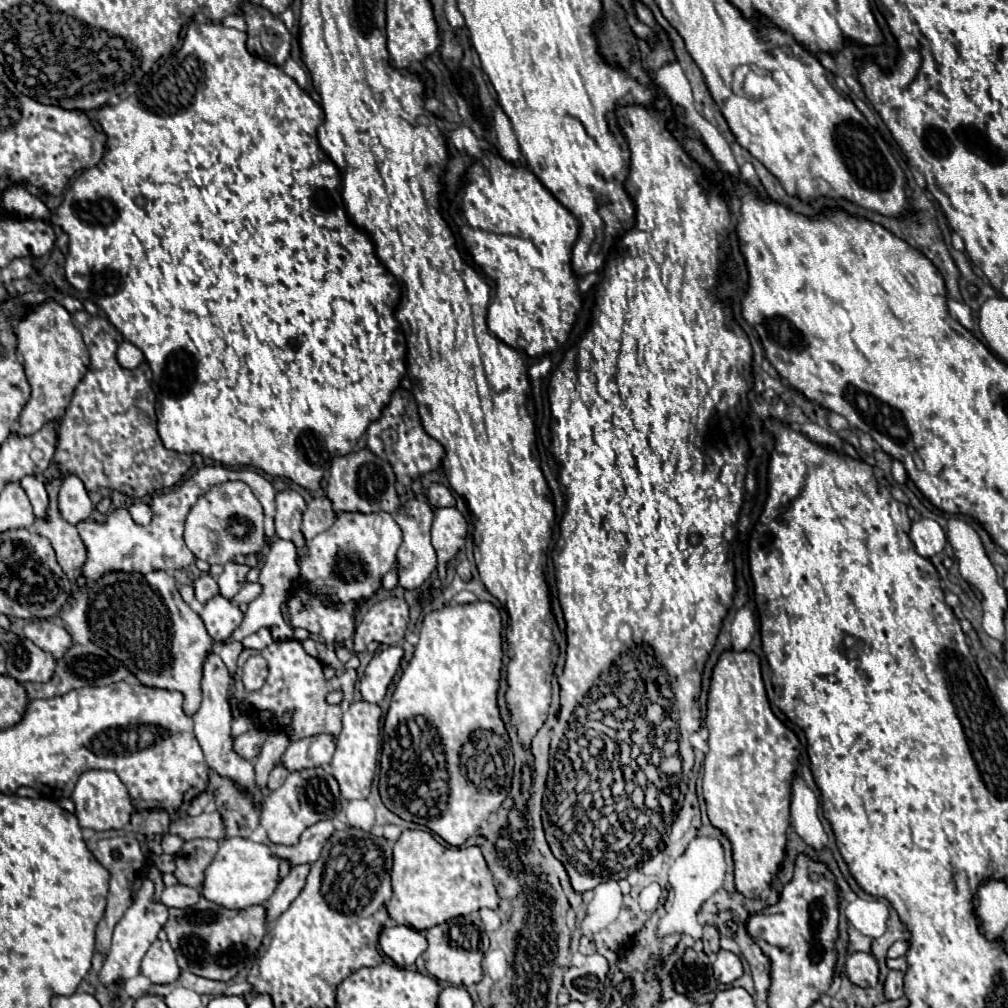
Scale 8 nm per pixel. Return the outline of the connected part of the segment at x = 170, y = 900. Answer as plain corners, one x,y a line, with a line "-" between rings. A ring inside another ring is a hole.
177,884
177,886
169,886
163,890
163,904
169,906
169,908
189,908
193,904
197,904
197,900
201,898
199,890
195,888
189,888
189,886
183,886
183,884

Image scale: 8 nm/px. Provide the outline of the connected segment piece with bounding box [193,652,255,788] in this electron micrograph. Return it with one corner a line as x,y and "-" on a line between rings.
211,652
203,664
203,700
199,710
193,714
193,722
195,722
195,736
203,748
205,760
209,764
209,768
221,776
233,778
239,786
243,788
251,788
255,784
255,770
253,770
253,762
251,760
241,760
241,756
237,756
237,752
233,752
233,734
231,734
231,724
233,724
233,714
231,714
231,706
229,706
229,684
231,684
231,676
227,666
223,664
223,660

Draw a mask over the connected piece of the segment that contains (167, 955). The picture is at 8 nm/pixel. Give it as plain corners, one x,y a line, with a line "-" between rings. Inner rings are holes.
155,940
141,962
141,974
153,984
173,984
179,980
179,966
175,952
167,940

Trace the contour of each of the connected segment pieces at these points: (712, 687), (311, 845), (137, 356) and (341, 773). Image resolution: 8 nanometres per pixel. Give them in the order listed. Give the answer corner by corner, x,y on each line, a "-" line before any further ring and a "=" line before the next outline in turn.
751,650
721,652
711,672
705,726
709,730
709,752
703,762
705,768
703,796
707,802
707,814
711,824
723,830
723,834
731,840
737,890
747,898
757,898
771,884
773,874
785,856
785,842
787,842
785,832
791,824
789,822
791,780
799,766
797,764
799,738
773,714
761,678
761,664
755,652
=
321,820
313,826
309,826
303,834
299,844
295,846
273,846
273,852
279,858
291,860
291,864
305,864
305,862
315,862
325,846
325,842
331,838
335,832
335,826
331,820
=
123,342
123,344
119,346
117,360
119,360
119,364
121,364
123,368
133,370
133,368
137,368
137,366
145,360
145,356
143,356
143,352
141,352
137,346
133,346
131,342
=
365,700
353,702
343,716
343,730
337,736
337,750
333,754
333,776
339,782
341,794
347,800
367,798
378,768
381,750
381,708

